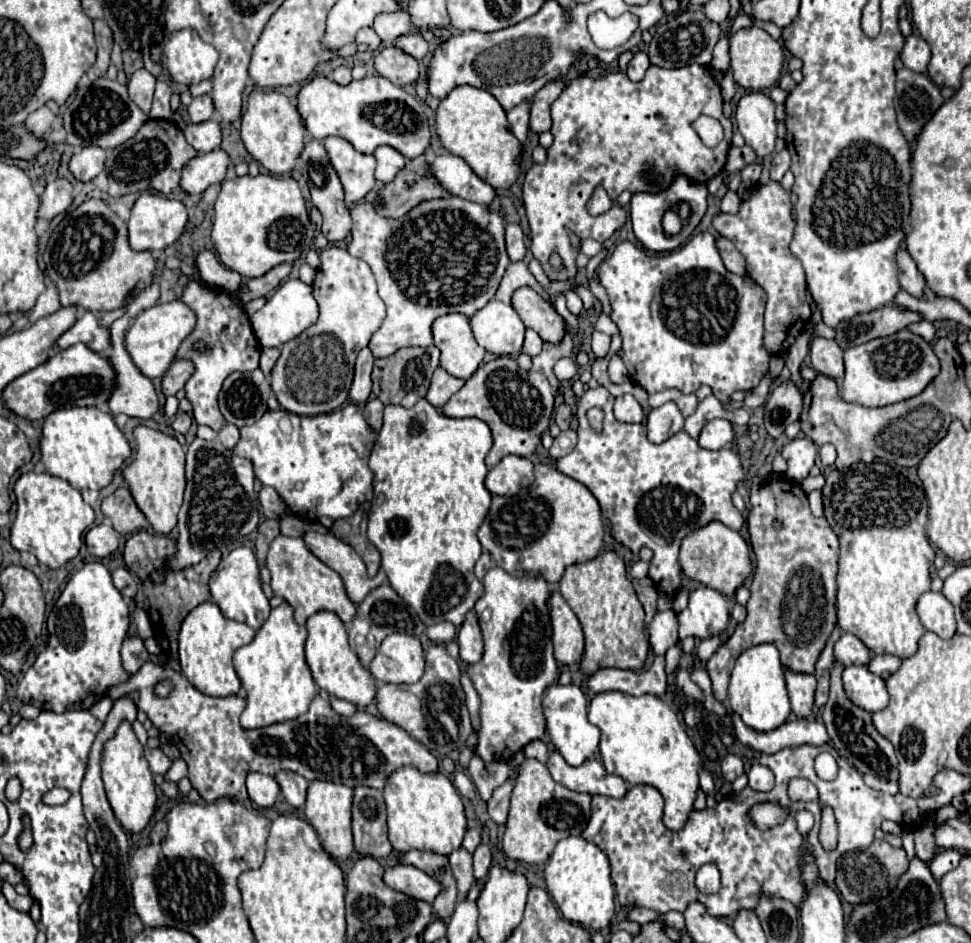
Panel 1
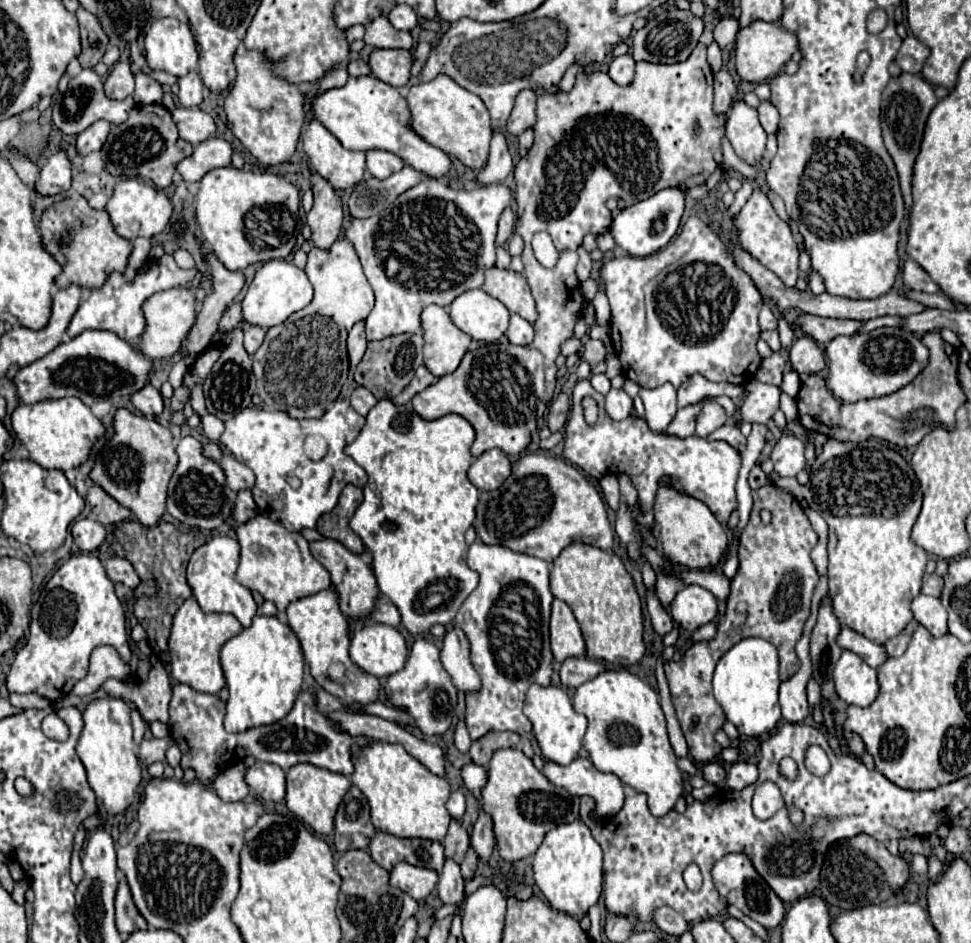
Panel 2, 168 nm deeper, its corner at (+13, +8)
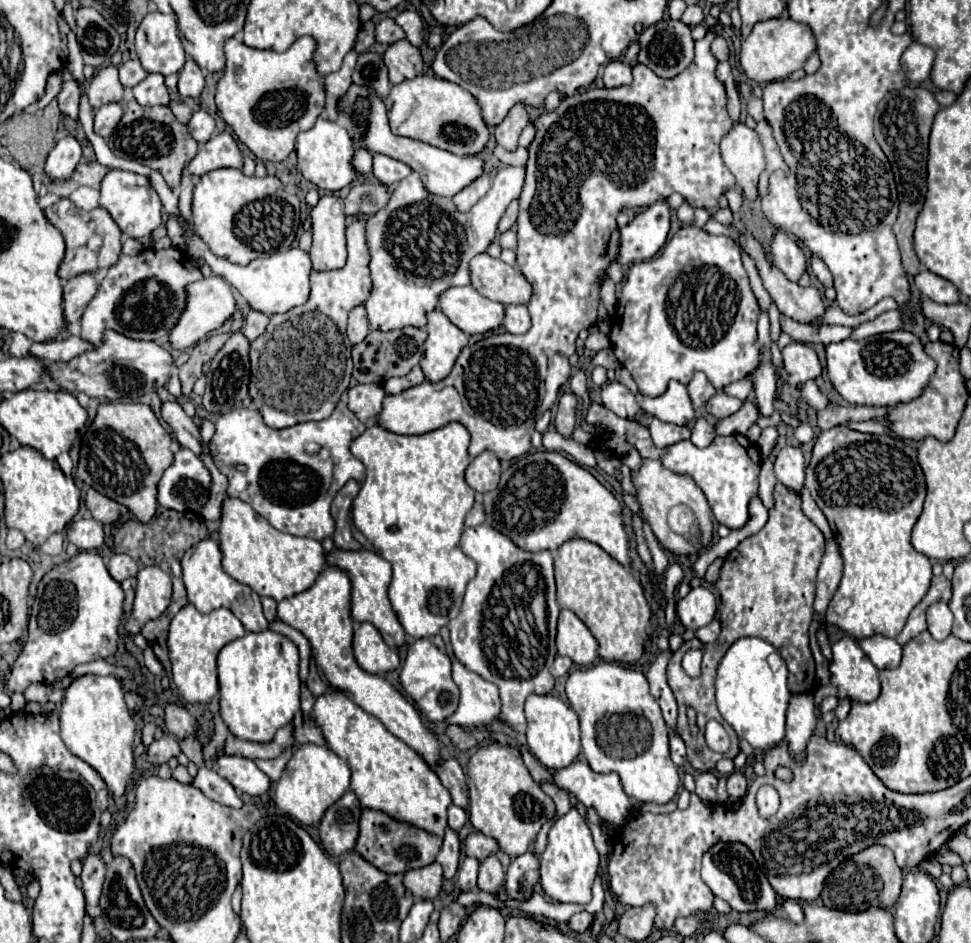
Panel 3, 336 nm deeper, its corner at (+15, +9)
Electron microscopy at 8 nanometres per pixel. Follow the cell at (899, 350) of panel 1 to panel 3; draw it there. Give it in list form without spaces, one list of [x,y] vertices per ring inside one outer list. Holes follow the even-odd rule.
[[[906,330],[886,332],[864,340],[842,340],[826,346],[828,378],[836,392],[850,404],[868,406],[894,406],[910,402],[920,396],[930,376],[936,370],[936,362],[924,352],[918,336]]]

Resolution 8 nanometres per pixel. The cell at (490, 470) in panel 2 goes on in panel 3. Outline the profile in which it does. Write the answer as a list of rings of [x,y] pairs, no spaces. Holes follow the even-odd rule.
[[[482,452],[466,468],[468,486],[480,494],[496,488],[498,480],[500,480],[500,460],[492,452]]]

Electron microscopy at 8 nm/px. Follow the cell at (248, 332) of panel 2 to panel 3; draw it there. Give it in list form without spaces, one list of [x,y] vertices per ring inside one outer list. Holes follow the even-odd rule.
[[[250,310],[248,312],[248,316],[246,316],[246,320],[244,320],[244,326],[242,326],[242,334],[250,340],[250,342],[254,342],[264,330],[266,330],[266,326],[268,326],[268,316],[266,314],[260,314],[260,312],[254,312],[254,310]]]

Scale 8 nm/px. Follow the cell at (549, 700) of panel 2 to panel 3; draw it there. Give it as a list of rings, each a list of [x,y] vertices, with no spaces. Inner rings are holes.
[[[532,694],[526,700],[526,718],[528,748],[548,770],[566,768],[576,760],[580,752],[580,722],[576,712],[572,712],[572,708],[566,702],[552,694]]]

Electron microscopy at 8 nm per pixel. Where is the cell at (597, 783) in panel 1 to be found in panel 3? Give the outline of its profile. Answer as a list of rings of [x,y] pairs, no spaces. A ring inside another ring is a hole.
[[[576,760],[570,766],[556,770],[554,772],[554,784],[570,794],[574,794],[586,808],[594,808],[596,814],[600,818],[604,818],[604,822],[608,824],[624,824],[630,816],[632,816],[632,804],[628,802],[628,796],[620,784],[620,776],[612,774],[598,774],[594,772],[584,760]]]

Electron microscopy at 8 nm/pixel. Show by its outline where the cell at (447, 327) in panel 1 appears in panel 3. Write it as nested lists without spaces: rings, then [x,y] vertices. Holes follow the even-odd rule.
[[[438,308],[428,312],[426,318],[428,338],[424,342],[420,368],[424,370],[426,380],[438,382],[450,374],[458,354],[468,344],[468,336],[460,328],[456,328]]]

